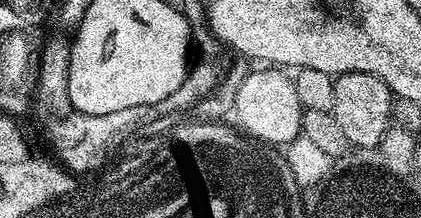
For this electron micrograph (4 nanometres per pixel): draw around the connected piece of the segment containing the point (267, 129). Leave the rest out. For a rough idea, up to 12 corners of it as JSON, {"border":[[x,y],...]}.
{"border":[[250,72],[236,119],[251,138],[287,145],[302,134],[295,82]]}

